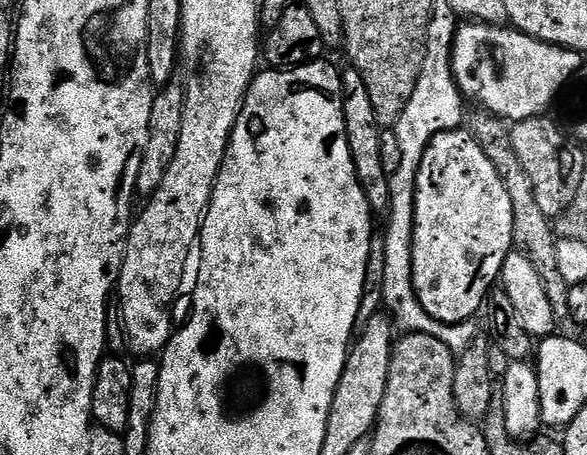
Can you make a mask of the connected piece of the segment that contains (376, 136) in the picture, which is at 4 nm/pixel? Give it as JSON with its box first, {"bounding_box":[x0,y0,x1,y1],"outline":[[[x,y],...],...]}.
{"bounding_box":[341,66,389,214],"outline":[[[352,66],[344,69],[341,86],[345,93],[343,114],[345,115],[345,133],[351,150],[353,165],[357,171],[357,180],[361,183],[363,194],[367,198],[370,209],[377,214],[388,213],[389,210],[389,178],[385,170],[385,152],[381,149],[383,129],[379,118],[375,118],[375,106],[371,106],[371,94],[367,94],[367,85]]]}

